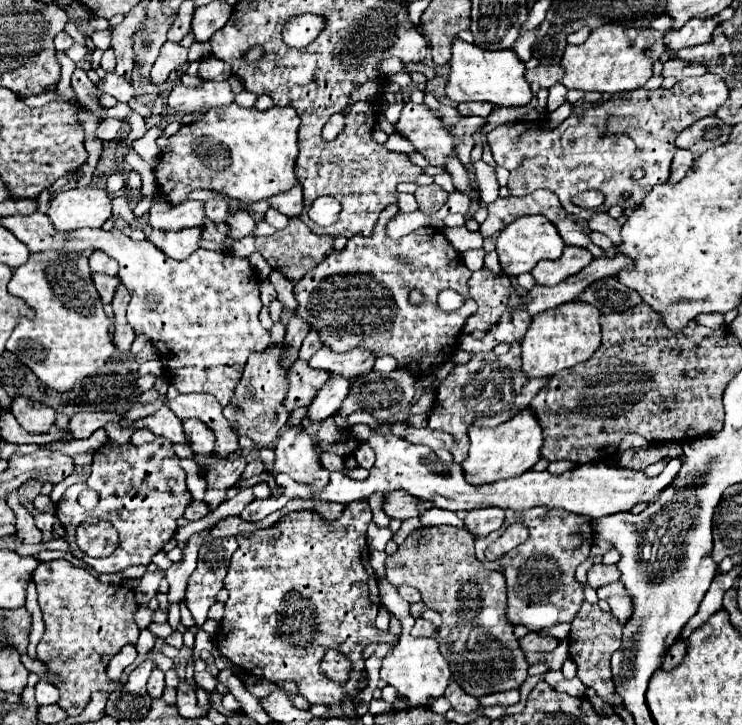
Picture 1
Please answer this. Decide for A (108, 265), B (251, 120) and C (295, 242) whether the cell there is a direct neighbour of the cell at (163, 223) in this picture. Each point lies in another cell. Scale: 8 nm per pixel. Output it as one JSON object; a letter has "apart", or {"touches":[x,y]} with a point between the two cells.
{"A":"apart","B":{"touches":[177,204]},"C":"apart"}

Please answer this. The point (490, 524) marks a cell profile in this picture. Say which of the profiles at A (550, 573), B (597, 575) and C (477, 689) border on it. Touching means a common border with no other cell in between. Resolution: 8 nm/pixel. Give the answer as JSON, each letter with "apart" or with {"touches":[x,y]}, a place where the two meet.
{"A":{"touches":[495,530]},"B":"apart","C":{"touches":[469,532]}}

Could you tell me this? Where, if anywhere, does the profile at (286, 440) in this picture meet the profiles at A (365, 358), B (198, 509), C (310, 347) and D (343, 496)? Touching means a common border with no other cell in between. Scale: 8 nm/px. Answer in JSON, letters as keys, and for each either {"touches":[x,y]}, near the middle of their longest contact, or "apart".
{"A":"apart","B":"apart","C":"apart","D":{"touches":[304,483]}}

